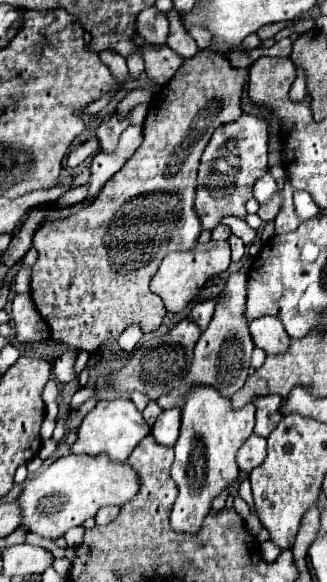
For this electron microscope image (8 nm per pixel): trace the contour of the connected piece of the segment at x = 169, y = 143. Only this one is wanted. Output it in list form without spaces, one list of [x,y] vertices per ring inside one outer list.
[[[212,48],[198,50],[198,54],[186,60],[174,78],[154,94],[154,100],[148,104],[148,116],[142,124],[142,146],[122,170],[106,182],[98,198],[80,212],[58,220],[46,220],[38,228],[34,234],[38,258],[32,266],[30,296],[56,344],[64,344],[72,350],[96,352],[118,340],[118,336],[132,324],[138,324],[144,334],[160,328],[166,308],[162,300],[150,292],[148,284],[166,254],[190,250],[198,242],[202,226],[194,210],[194,192],[200,156],[208,146],[214,128],[234,122],[242,114],[240,94],[246,76],[248,68],[232,68],[224,54],[214,54]]]

